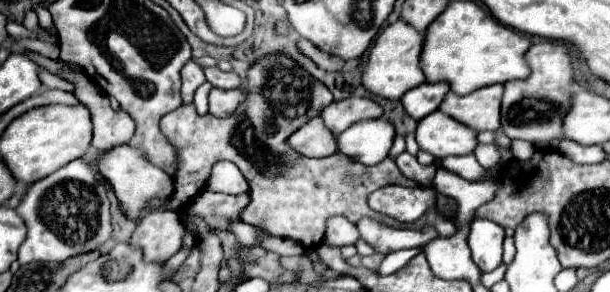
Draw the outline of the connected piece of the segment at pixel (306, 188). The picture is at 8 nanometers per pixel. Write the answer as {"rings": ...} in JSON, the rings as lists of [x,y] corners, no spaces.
{"rings":[[[278,54],[264,56],[248,70],[248,98],[230,118],[216,118],[210,113],[196,114],[192,103],[182,104],[160,120],[164,136],[178,154],[174,172],[174,192],[170,198],[152,198],[148,208],[182,210],[196,194],[206,188],[210,168],[220,160],[232,160],[252,188],[252,202],[242,212],[242,222],[262,226],[268,232],[292,238],[304,248],[312,250],[324,238],[326,220],[332,216],[346,216],[356,224],[362,216],[380,220],[380,214],[370,210],[368,196],[384,186],[398,184],[416,188],[418,184],[406,178],[392,158],[376,166],[364,166],[350,156],[332,154],[330,158],[306,158],[294,152],[286,140],[302,124],[318,116],[334,98],[330,90],[306,74],[294,60]]]}

